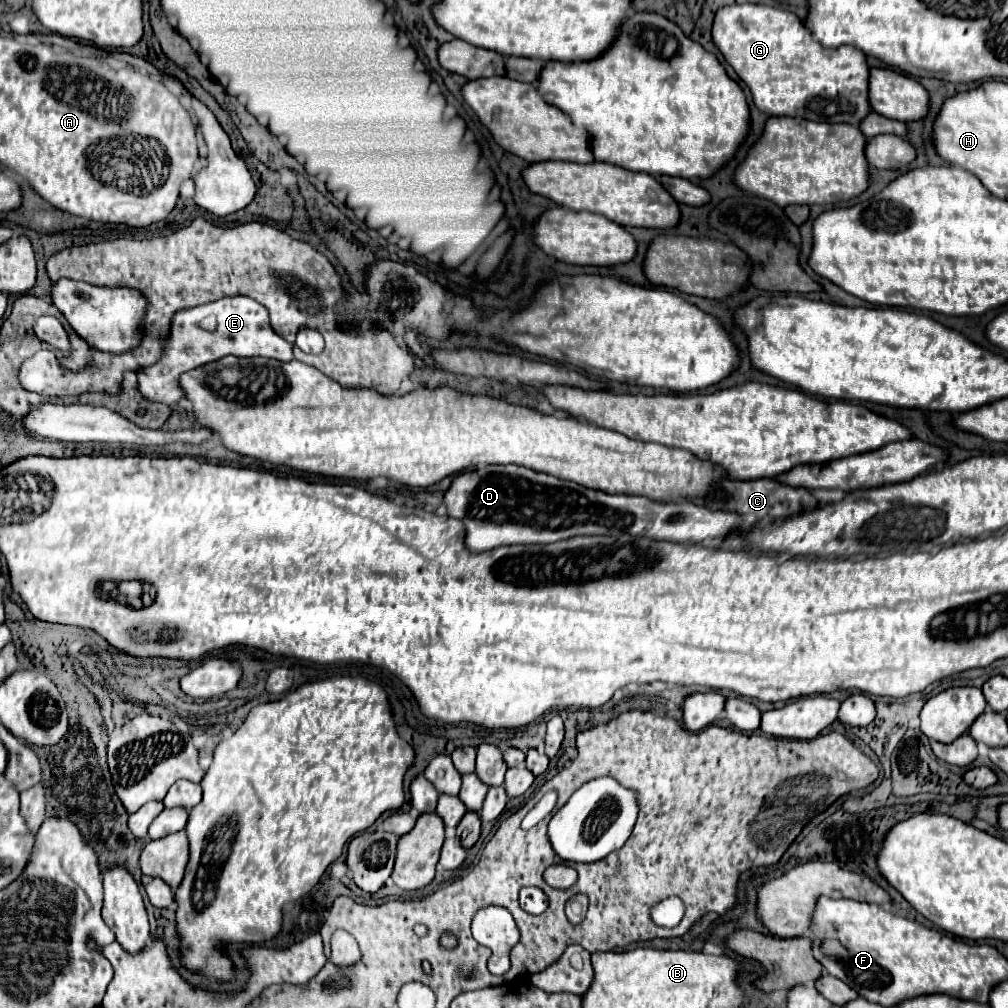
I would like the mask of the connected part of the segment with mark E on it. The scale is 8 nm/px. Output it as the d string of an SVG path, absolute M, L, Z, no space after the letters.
M225 297L215 303L179 311L173 317L171 339L167 341L163 359L149 369L137 371L139 391L149 401L175 407L183 399L183 389L179 389L181 373L187 373L191 369L197 369L199 365L217 361L225 355L267 357L267 359L277 359L277 361L291 361L293 347L287 341L283 341L277 333L273 333L269 325L267 309L261 303L249 297Z

